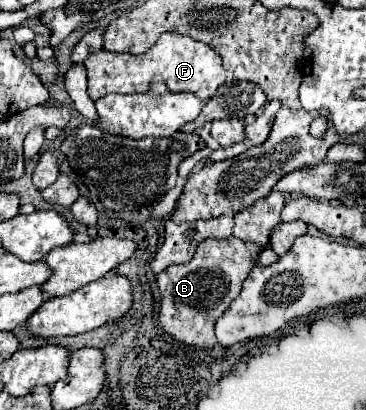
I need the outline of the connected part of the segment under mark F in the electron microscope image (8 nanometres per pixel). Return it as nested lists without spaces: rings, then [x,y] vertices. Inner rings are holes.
[[[165,32],[159,36],[157,44],[149,48],[149,52],[133,56],[133,54],[113,54],[107,50],[99,50],[85,60],[87,78],[89,78],[89,96],[93,100],[105,96],[107,92],[147,92],[155,78],[161,78],[171,92],[193,92],[201,100],[209,100],[217,88],[225,82],[223,60],[213,48],[201,44],[183,34]]]

